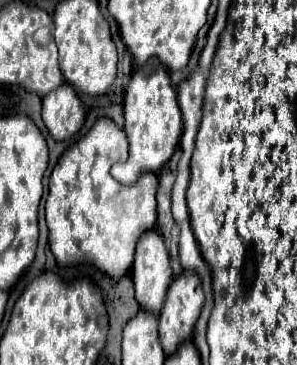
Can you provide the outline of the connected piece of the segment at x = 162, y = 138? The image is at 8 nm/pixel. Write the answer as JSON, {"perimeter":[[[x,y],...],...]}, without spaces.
{"perimeter":[[[149,59],[149,63],[133,71],[129,85],[125,87],[123,113],[129,139],[129,159],[123,165],[115,165],[111,175],[121,183],[135,183],[143,171],[157,173],[171,159],[183,131],[177,93],[171,87],[169,73],[157,59]]]}

